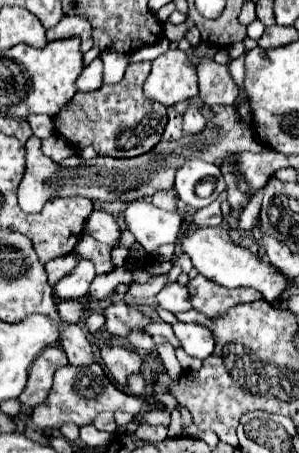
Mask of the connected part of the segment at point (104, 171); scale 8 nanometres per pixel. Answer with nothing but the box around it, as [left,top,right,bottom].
[17,105,267,213]

